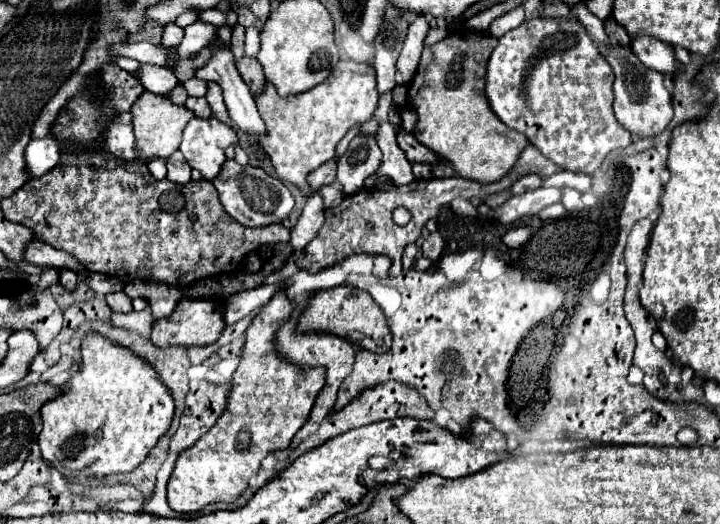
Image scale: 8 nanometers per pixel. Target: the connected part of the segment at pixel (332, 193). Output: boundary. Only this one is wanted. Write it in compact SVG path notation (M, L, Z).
M322 186L322 188L318 190L318 194L322 196L322 200L324 200L324 206L326 206L326 208L338 206L338 204L340 204L340 200L344 200L344 194L342 194L336 186Z

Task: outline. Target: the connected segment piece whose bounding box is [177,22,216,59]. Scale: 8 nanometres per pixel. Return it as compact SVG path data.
M194 22L186 26L184 30L186 30L186 36L177 47L182 59L186 59L189 52L194 52L194 45L208 45L209 42L212 42L212 36L216 34L216 26L206 24L206 22Z

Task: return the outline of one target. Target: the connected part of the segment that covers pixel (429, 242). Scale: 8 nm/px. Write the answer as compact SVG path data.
M438 232L430 234L424 244L422 244L422 254L426 258L430 258L432 262L438 262L440 256L442 256L442 248L444 248L444 242L442 242L442 236Z

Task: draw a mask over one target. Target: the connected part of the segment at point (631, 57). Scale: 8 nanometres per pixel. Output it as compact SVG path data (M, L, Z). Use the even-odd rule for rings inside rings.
M600 44L600 52L606 56L606 60L610 62L612 70L616 74L616 80L614 80L616 120L626 130L630 130L630 134L636 138L654 138L654 136L662 134L674 114L672 104L670 104L670 92L666 90L666 84L664 84L664 76L660 76L658 72L652 72L650 68L644 68L644 64L640 64L638 56L630 48L624 48L620 44L616 44L616 46Z

